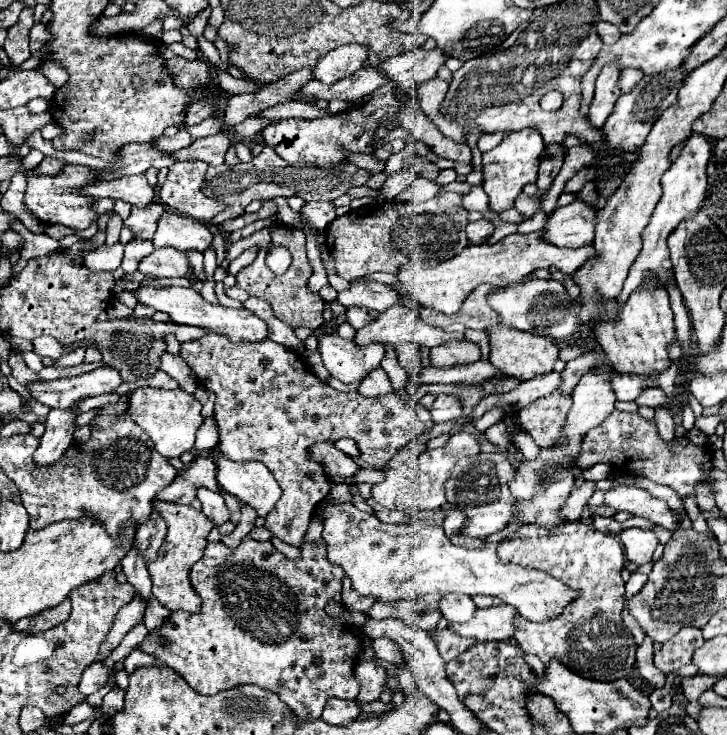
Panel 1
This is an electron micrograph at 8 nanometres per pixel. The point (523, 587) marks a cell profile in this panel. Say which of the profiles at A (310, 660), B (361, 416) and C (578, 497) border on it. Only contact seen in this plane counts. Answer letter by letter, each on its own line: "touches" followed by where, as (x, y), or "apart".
A: touches (326, 544)
B: touches (318, 505)
C: apart

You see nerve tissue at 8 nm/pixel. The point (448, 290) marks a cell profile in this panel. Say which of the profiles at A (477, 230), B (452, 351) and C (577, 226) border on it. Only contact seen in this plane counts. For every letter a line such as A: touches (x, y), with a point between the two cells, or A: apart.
A: touches (478, 244)
B: apart
C: touches (563, 246)

